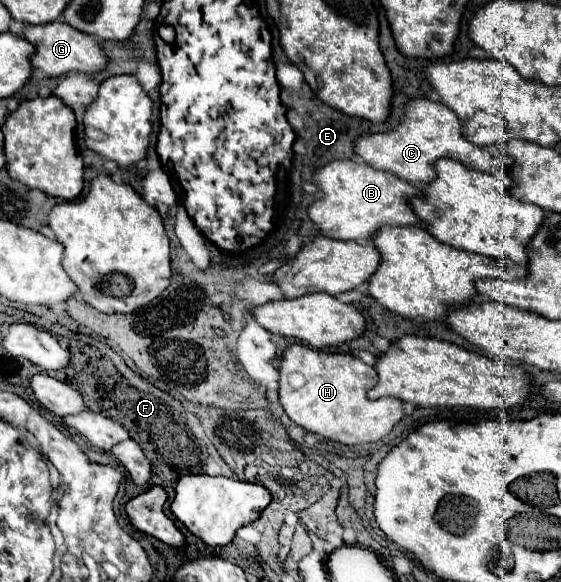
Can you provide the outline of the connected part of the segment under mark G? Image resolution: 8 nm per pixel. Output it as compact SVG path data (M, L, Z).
M50 22L44 26L26 26L24 36L36 46L36 54L30 58L36 70L42 70L46 76L58 78L68 72L82 72L82 74L96 74L102 72L108 64L108 56L100 42L90 34L74 30L66 22Z

